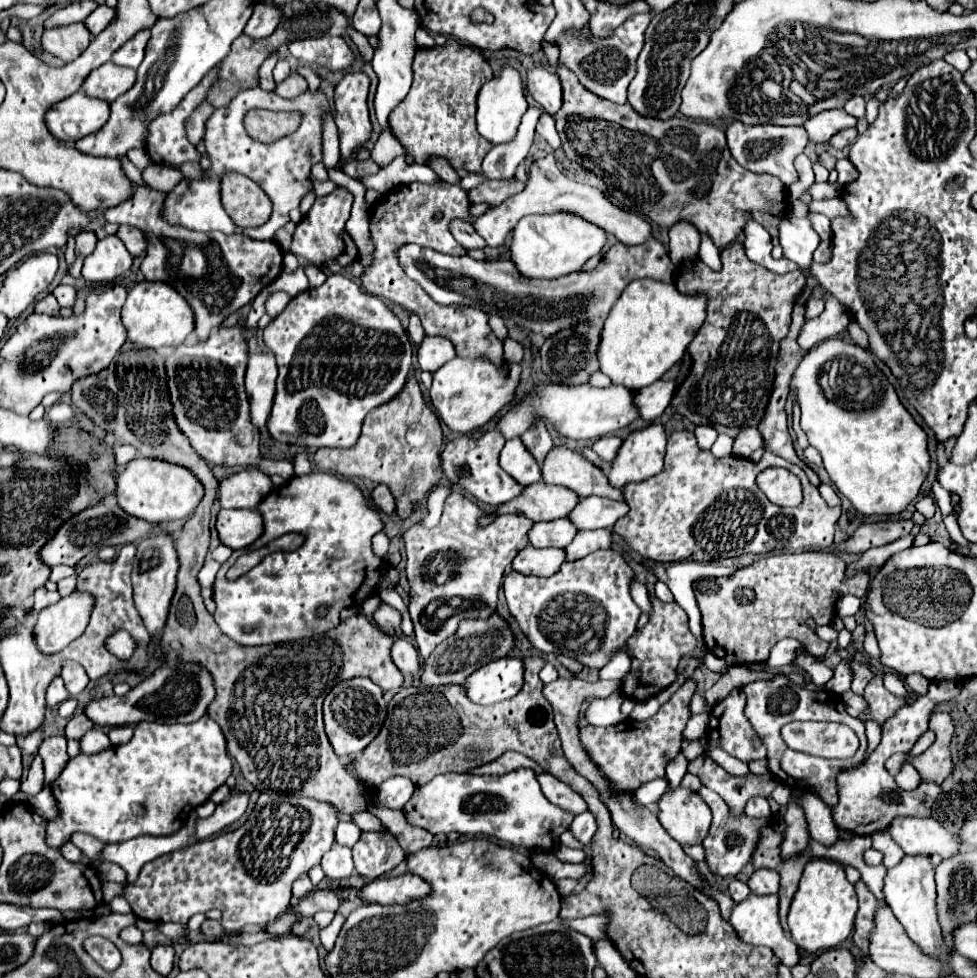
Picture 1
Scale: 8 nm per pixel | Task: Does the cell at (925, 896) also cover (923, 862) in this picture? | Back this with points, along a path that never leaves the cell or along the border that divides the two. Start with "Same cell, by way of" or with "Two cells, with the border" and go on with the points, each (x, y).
Same cell, by way of (916, 884)

